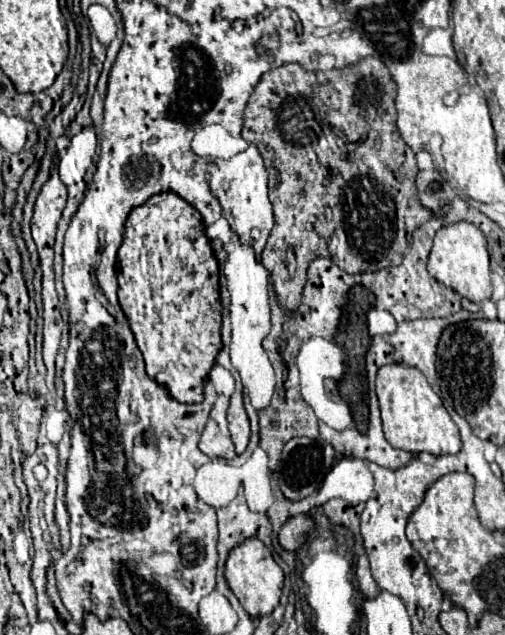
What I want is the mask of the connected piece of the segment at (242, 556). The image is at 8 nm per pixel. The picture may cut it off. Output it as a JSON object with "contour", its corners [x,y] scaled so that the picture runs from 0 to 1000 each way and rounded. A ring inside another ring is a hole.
{"contour":[[[483,849],[475,858],[467,858],[448,880],[448,893],[444,893],[444,909],[451,915],[451,924],[463,931],[463,937],[471,940],[475,953],[491,962],[495,972],[503,969],[531,969],[539,965],[539,959],[550,953],[554,946],[554,934],[558,934],[558,918],[562,918],[562,902],[550,893],[550,887],[543,883],[539,871],[531,868],[531,861],[507,849]]]}

